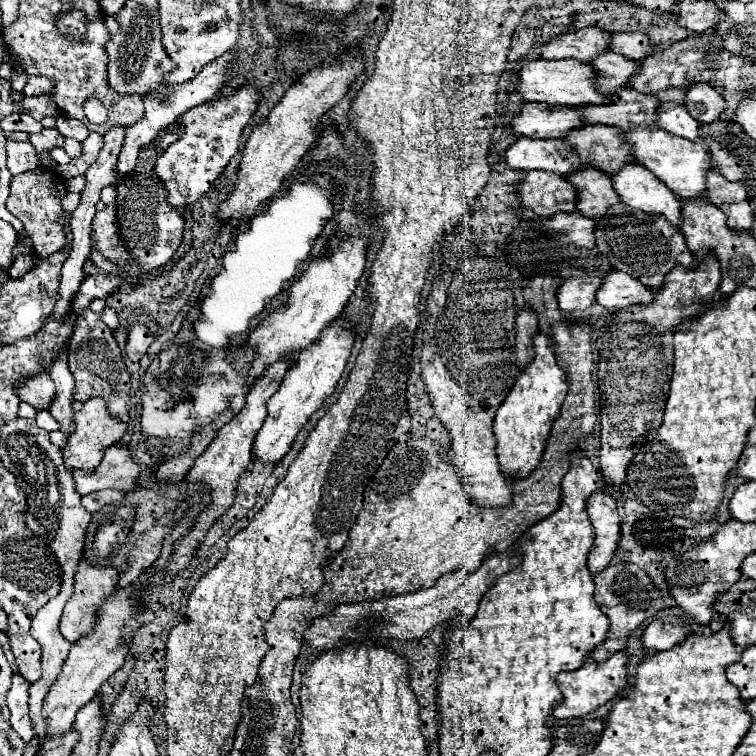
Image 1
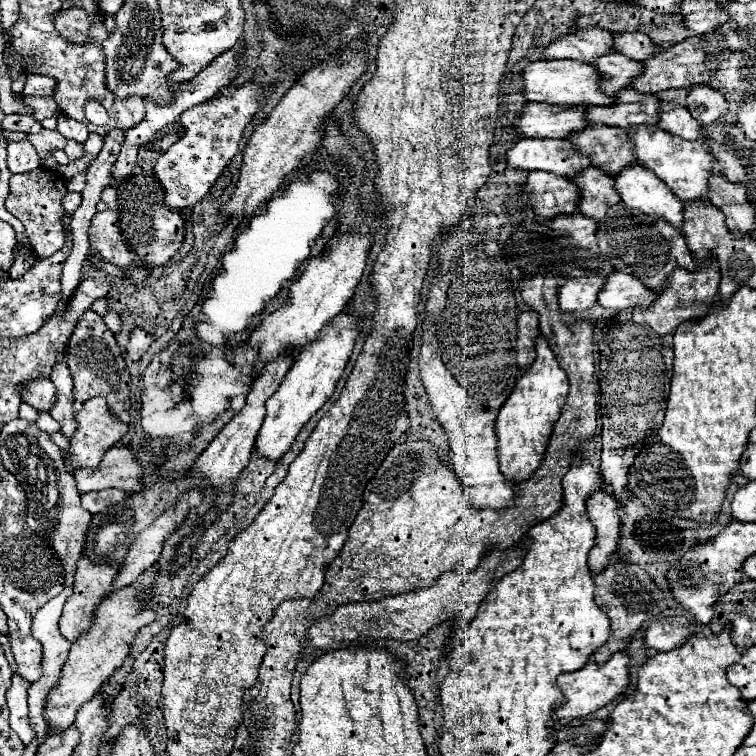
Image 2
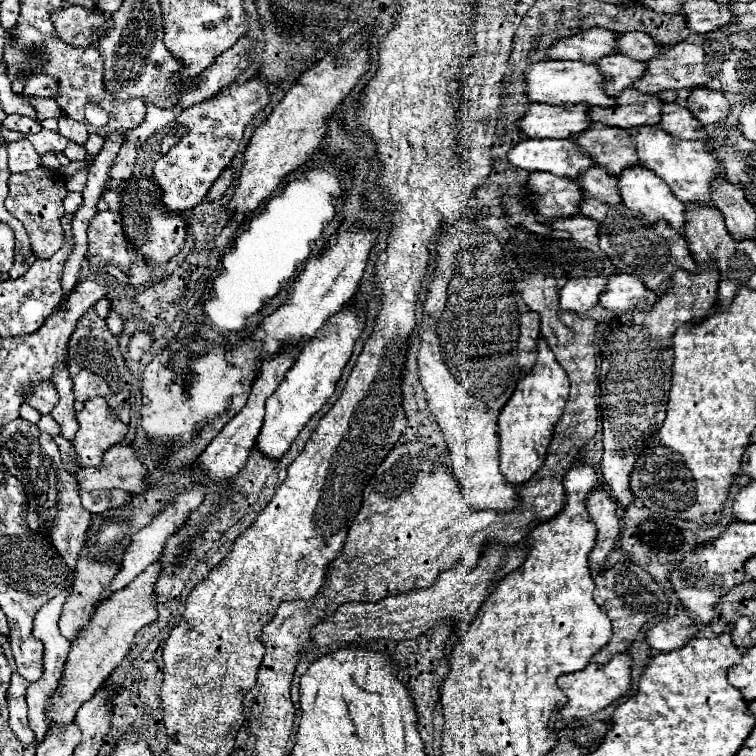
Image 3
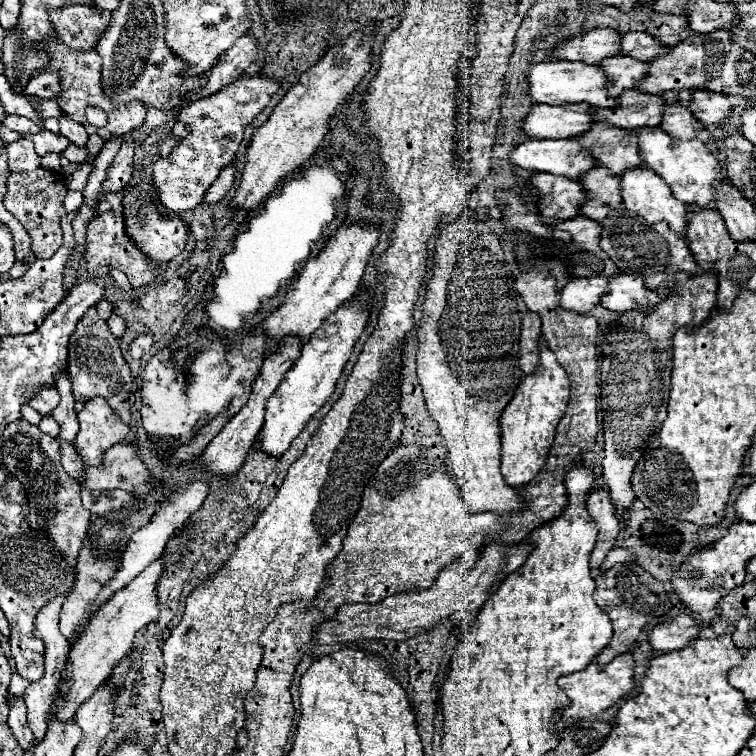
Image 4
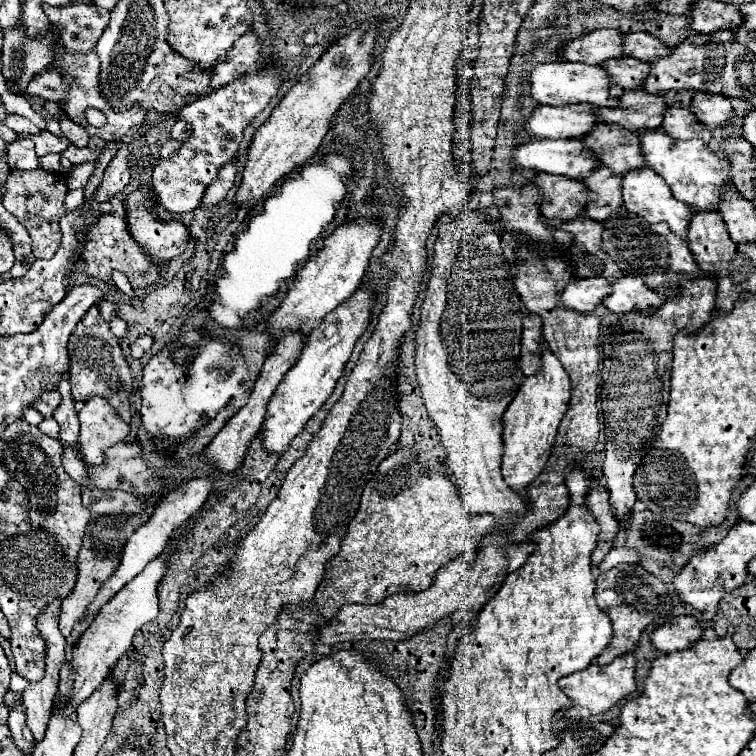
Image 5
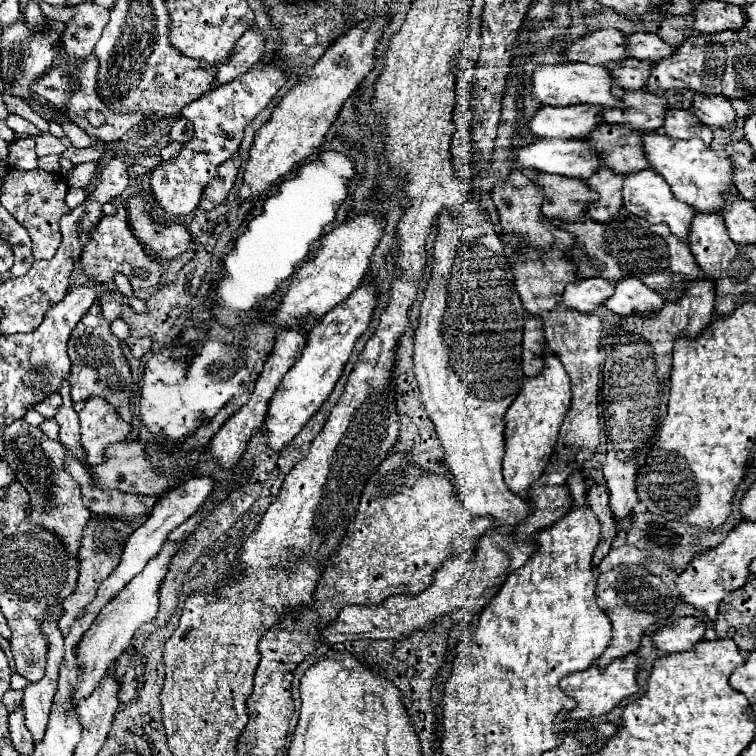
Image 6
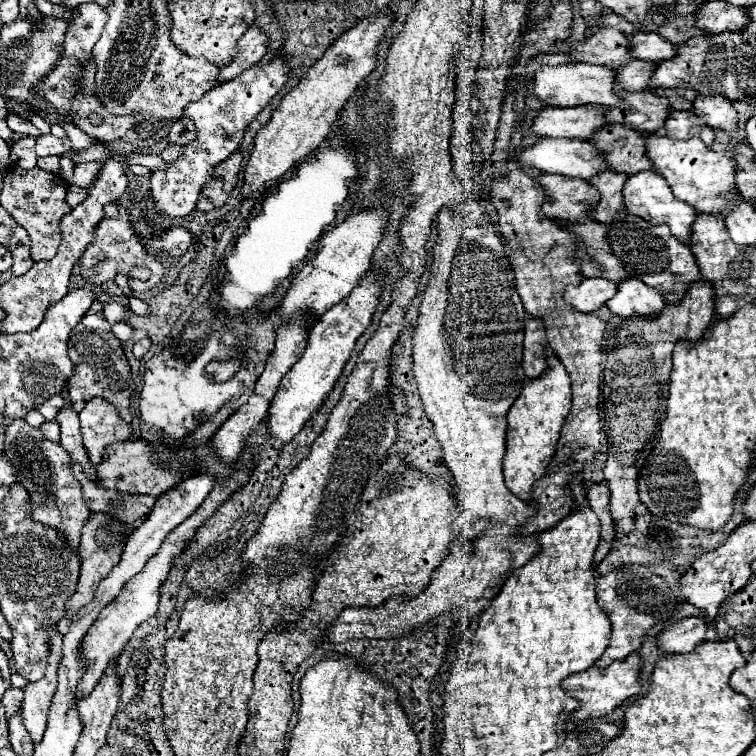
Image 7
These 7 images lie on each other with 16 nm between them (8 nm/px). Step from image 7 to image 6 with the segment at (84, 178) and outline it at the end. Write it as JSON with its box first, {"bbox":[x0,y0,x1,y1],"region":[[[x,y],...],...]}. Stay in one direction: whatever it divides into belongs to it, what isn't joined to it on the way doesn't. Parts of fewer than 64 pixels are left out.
{"bbox":[68,162,98,188],"region":[[[84,162],[84,164],[78,164],[74,166],[74,172],[72,172],[72,180],[68,182],[68,186],[76,186],[76,188],[86,188],[90,184],[90,180],[94,178],[96,174],[96,168],[98,164],[96,162]]]}

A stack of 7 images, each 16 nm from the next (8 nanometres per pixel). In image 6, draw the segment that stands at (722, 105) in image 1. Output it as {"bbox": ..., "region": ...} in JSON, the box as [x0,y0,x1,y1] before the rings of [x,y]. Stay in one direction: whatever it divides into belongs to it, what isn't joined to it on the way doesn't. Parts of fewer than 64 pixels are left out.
{"bbox":[690,94,738,130],"region":[[[696,94],[690,110],[700,120],[704,120],[704,124],[708,124],[708,126],[716,126],[716,128],[722,128],[722,130],[734,130],[736,128],[738,114],[732,108],[730,100],[724,98],[724,96]]]}

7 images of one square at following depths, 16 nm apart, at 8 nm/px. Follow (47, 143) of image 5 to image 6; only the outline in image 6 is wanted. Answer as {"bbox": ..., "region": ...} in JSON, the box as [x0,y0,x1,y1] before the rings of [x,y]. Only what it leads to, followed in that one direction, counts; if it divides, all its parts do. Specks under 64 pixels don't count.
{"bbox":[34,134,70,156],"region":[[[40,134],[34,138],[36,140],[36,154],[38,156],[48,156],[48,154],[62,154],[70,148],[68,138],[56,138],[52,134]]]}

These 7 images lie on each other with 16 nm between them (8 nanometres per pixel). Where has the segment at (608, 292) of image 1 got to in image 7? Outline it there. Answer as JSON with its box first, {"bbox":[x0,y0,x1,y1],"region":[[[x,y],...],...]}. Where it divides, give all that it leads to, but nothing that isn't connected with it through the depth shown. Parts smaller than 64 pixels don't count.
{"bbox":[608,278,664,318],"region":[[[628,278],[618,284],[616,296],[608,308],[620,318],[652,318],[662,312],[664,298],[656,288],[648,288],[640,278]]]}

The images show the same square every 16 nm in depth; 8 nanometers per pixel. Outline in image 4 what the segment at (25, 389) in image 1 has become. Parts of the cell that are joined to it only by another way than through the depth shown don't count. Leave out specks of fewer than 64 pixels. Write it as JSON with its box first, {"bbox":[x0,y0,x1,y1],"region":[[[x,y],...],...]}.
{"bbox":[32,388,60,416],"region":[[[40,388],[38,396],[32,400],[32,408],[38,410],[42,416],[50,416],[52,410],[58,406],[60,402],[60,394],[58,390],[52,390],[52,388]]]}

